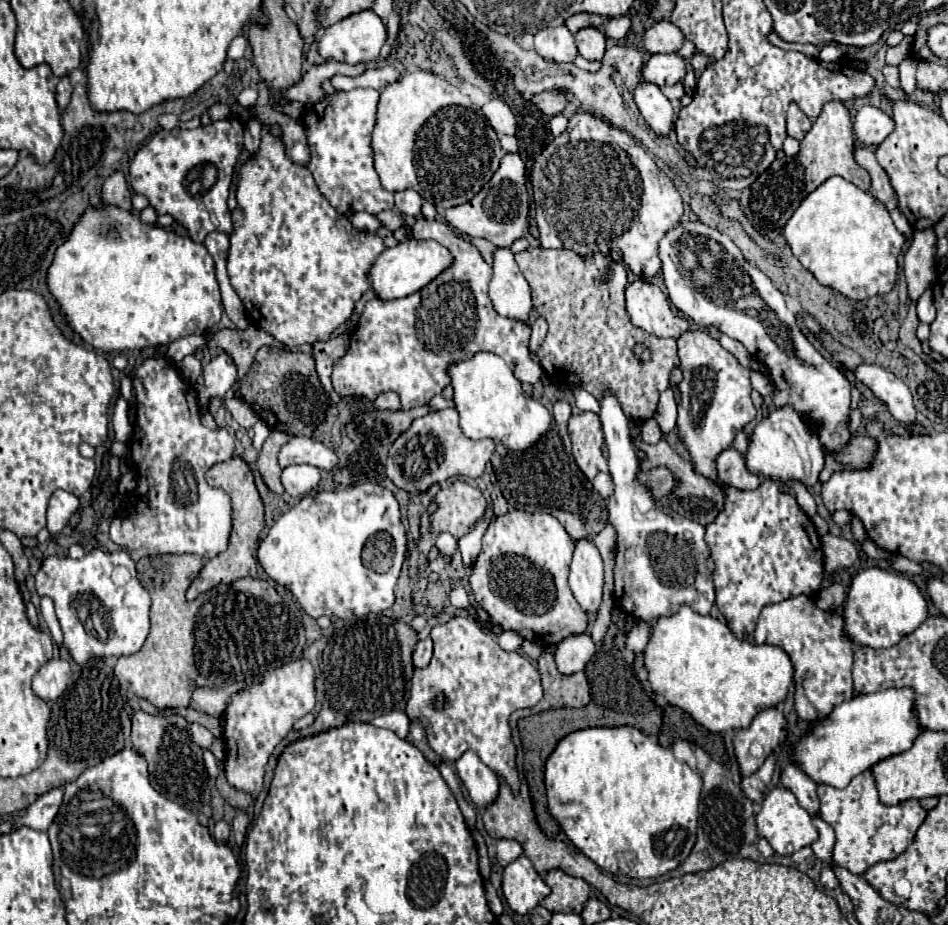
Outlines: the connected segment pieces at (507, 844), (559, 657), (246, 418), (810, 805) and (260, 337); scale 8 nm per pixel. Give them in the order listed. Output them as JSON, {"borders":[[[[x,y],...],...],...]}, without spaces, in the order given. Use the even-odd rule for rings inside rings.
{"borders":[[[[500,840],[496,846],[498,846],[496,858],[498,858],[500,866],[508,866],[522,854],[522,846],[516,840]]],[[[576,634],[568,636],[556,646],[556,664],[562,674],[574,674],[578,670],[584,670],[590,656],[596,652],[594,642],[588,634]]],[[[232,398],[232,400],[222,400],[222,406],[226,406],[226,410],[232,414],[232,418],[240,424],[240,426],[254,426],[254,422],[258,420],[258,416],[254,414],[254,410],[246,404],[246,402],[242,402],[242,400],[238,400],[238,398]]],[[[788,764],[782,770],[782,784],[796,796],[798,804],[814,818],[818,814],[820,808],[820,798],[816,792],[816,782],[810,780],[800,768],[796,768],[794,764]]],[[[248,326],[244,330],[230,330],[230,328],[218,330],[214,334],[208,334],[208,344],[216,344],[218,348],[222,348],[224,352],[228,352],[234,358],[240,378],[244,378],[244,374],[250,370],[258,348],[269,345],[285,348],[283,344],[256,326]]]]}

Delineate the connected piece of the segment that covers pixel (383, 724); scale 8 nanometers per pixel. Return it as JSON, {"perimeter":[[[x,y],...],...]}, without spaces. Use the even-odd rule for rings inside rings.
{"perimeter":[[[388,712],[384,716],[374,718],[372,724],[378,726],[378,728],[392,730],[400,738],[406,738],[408,736],[408,728],[410,728],[410,720],[408,720],[408,716],[404,712]]]}

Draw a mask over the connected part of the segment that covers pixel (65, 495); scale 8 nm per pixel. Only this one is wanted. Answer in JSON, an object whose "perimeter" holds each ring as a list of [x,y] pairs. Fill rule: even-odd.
{"perimeter":[[[56,490],[48,504],[48,530],[50,534],[58,534],[70,520],[70,516],[78,510],[80,502],[72,492]]]}

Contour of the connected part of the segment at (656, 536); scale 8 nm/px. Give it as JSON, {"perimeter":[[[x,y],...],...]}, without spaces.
{"perimeter":[[[606,392],[600,400],[600,420],[608,442],[608,468],[614,480],[614,494],[608,500],[610,524],[618,530],[616,542],[616,606],[634,620],[654,624],[662,616],[672,616],[680,606],[688,604],[698,614],[710,614],[714,604],[712,570],[708,568],[708,546],[704,542],[704,526],[692,524],[678,514],[656,514],[656,504],[646,486],[636,482],[638,458],[630,440],[628,418],[624,416],[616,396]]]}

